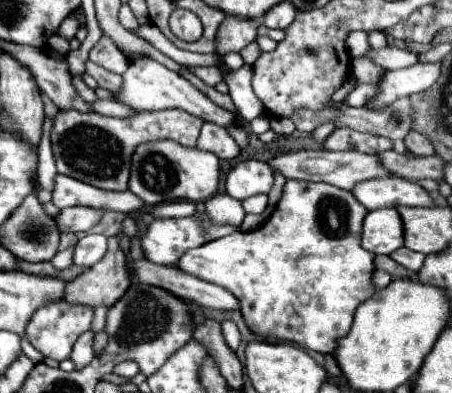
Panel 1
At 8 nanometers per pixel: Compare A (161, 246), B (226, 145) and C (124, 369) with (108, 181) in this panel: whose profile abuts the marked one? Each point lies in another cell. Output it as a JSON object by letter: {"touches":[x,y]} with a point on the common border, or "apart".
{"A":"apart","B":{"touches":[198,134]},"C":"apart"}

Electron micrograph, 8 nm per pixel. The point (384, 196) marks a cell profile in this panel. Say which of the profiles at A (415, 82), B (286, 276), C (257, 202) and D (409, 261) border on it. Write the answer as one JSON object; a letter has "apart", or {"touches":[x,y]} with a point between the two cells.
{"A":"apart","B":{"touches":[359,201]},"C":"apart","D":"apart"}

